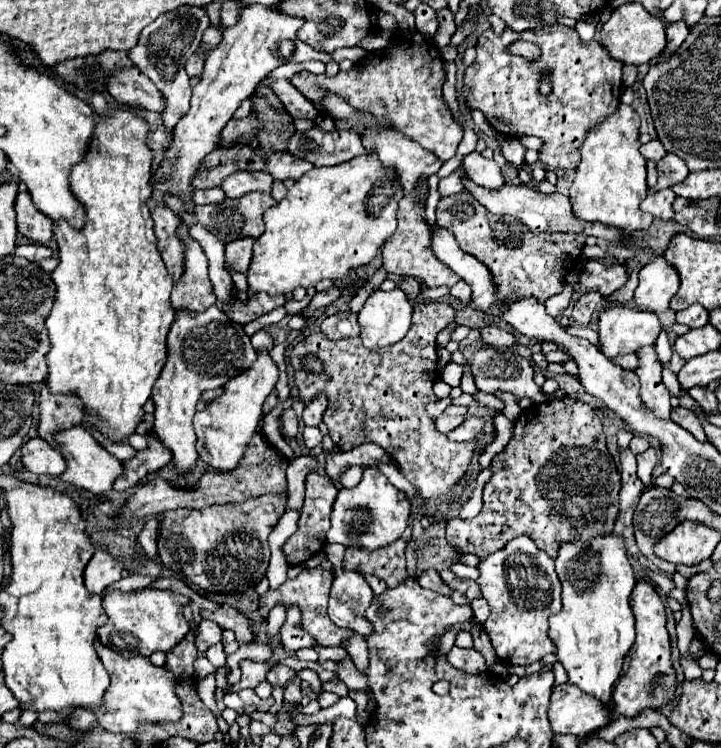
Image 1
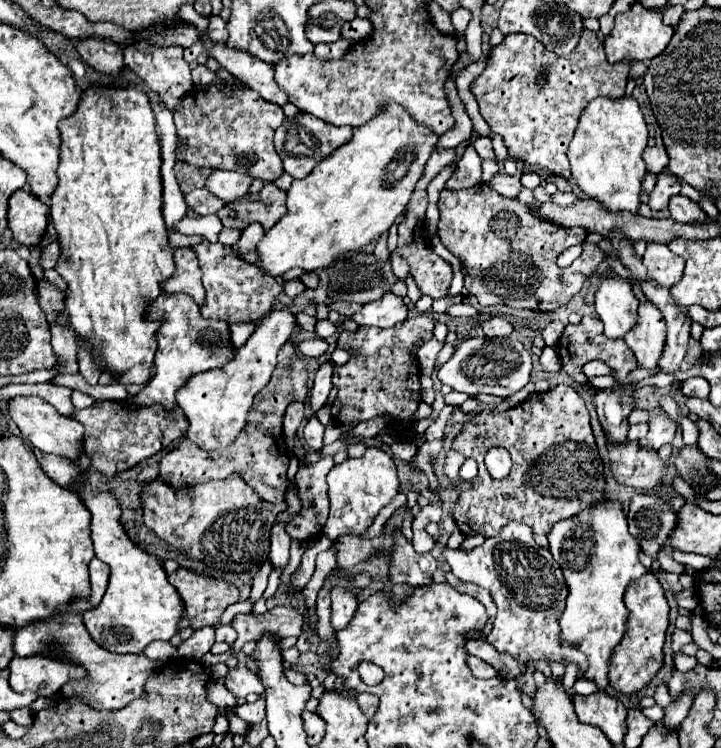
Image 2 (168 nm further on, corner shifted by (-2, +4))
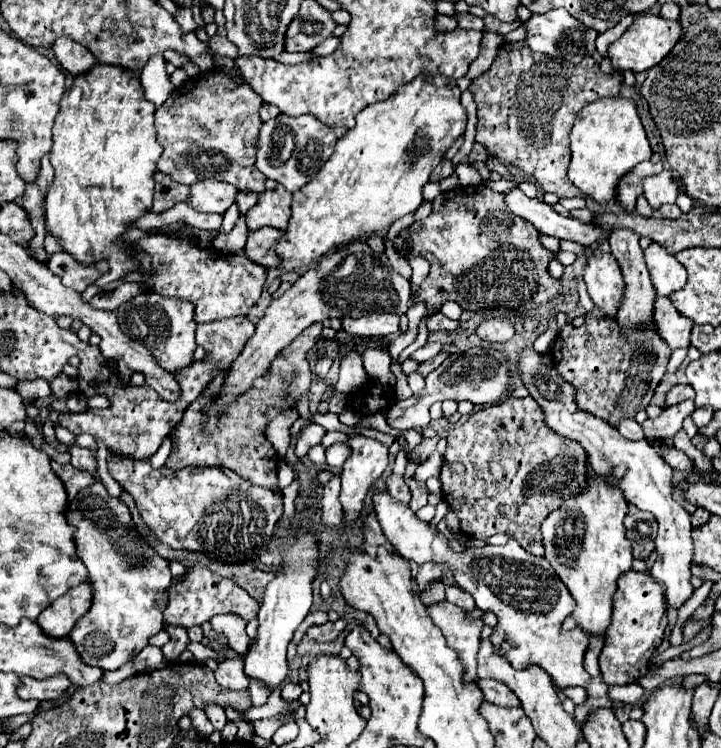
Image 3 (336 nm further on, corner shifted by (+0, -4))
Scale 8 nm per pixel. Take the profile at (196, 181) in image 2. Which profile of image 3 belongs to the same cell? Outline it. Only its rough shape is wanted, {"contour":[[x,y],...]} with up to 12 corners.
{"contour":[[154,174],[152,212],[164,212],[190,196],[168,174]]}

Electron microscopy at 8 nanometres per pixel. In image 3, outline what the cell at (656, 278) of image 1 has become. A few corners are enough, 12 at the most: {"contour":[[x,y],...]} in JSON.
{"contour":[[652,242],[644,258],[658,296],[686,284],[686,268]]}

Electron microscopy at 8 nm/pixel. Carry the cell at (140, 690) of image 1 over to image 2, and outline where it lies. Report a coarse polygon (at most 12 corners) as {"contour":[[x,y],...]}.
{"contour":[[82,614],[14,630],[14,654],[86,670],[66,698],[120,710],[158,670],[144,654],[92,642]]}

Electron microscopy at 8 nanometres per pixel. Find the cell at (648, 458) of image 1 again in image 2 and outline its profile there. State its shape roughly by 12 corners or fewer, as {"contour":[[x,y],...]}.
{"contour":[[666,414],[650,418],[642,446],[660,448],[674,440],[676,422]]}

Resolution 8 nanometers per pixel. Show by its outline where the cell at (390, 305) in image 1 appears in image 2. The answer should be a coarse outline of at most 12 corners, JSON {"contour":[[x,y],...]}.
{"contour":[[388,292],[362,306],[352,320],[358,326],[392,328],[404,322],[408,308]]}

